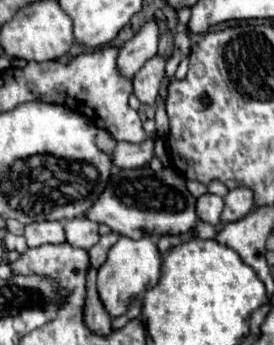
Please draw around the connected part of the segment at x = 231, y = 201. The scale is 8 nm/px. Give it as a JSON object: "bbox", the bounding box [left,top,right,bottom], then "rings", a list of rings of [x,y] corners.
{"bbox":[220,189,254,223],"rings":[[[230,189],[228,195],[224,197],[224,211],[220,215],[220,221],[224,221],[224,223],[238,221],[250,213],[252,205],[254,205],[254,201],[252,201],[250,189]]]}

